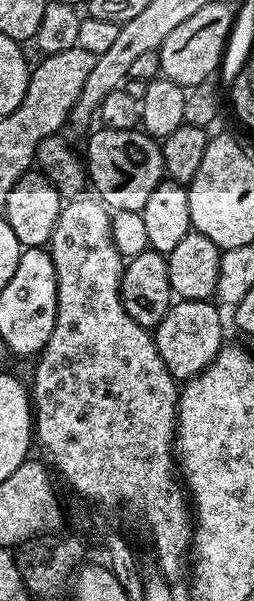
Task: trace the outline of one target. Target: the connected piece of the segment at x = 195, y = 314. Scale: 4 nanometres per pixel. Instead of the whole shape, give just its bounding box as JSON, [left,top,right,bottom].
[154,299,225,380]

